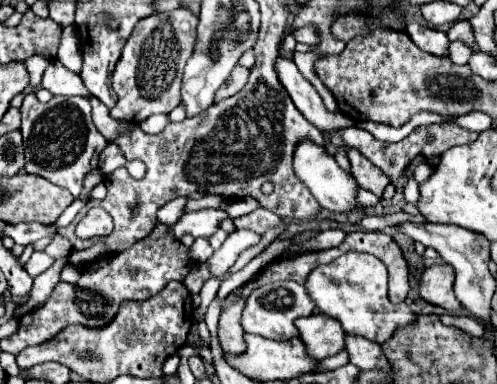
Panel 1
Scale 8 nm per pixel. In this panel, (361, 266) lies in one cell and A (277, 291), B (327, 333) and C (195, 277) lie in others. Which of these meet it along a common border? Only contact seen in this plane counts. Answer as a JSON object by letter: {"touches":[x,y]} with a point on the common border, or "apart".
{"A":{"touches":[310,296]},"B":{"touches":[336,321]},"C":"apart"}

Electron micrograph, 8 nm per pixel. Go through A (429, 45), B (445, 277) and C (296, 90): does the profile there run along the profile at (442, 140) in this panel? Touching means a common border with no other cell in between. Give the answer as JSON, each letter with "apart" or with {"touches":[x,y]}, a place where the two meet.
{"A":"apart","B":"apart","C":{"touches":[347,127]}}

